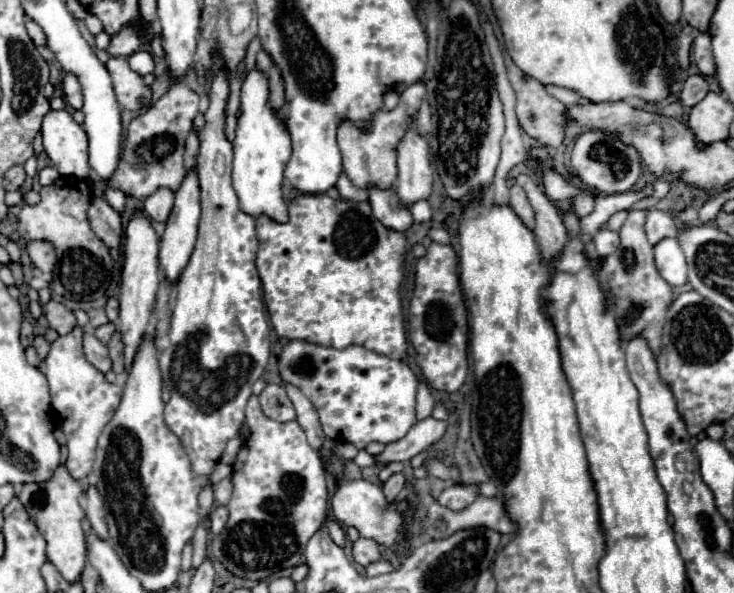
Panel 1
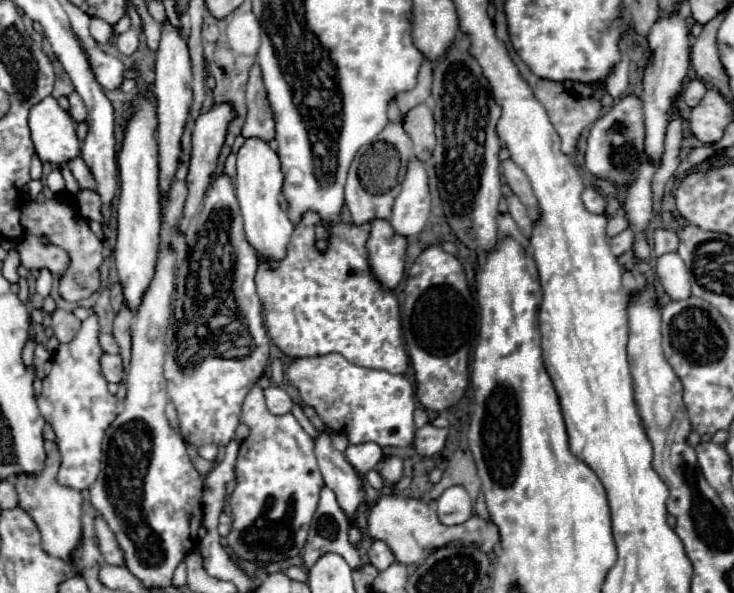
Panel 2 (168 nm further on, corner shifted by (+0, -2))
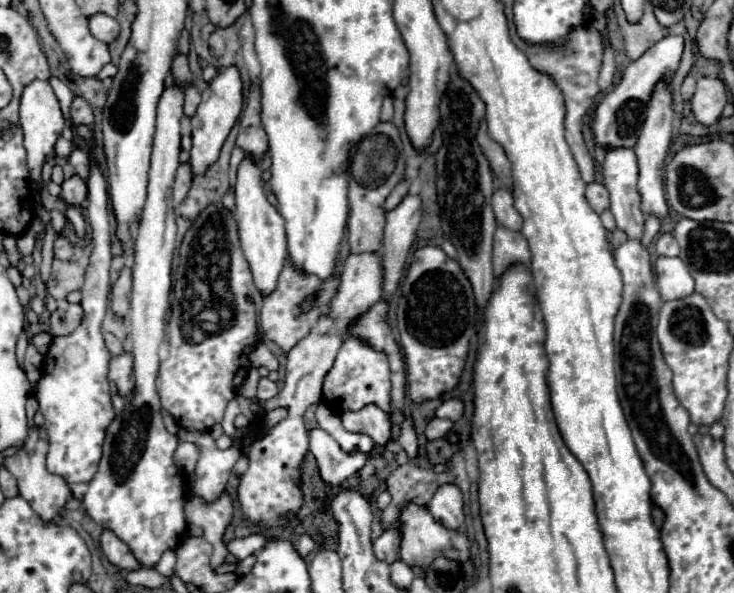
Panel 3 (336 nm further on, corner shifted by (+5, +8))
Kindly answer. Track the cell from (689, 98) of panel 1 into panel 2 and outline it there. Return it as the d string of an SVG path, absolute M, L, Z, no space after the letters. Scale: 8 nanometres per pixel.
M692 79L692 81L686 85L686 89L682 91L682 99L686 101L688 107L696 107L696 105L702 101L702 97L704 97L706 91L708 91L708 87L706 87L704 81Z

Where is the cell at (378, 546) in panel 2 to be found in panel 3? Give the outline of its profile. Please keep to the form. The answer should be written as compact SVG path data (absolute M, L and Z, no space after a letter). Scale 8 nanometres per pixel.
M387 529L383 535L373 543L375 557L387 563L395 563L399 559L399 547L401 547L401 531L399 529Z

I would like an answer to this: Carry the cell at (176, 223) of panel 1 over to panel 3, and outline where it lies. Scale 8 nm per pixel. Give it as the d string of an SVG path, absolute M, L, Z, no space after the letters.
M235 65L225 67L217 73L217 77L209 83L209 87L201 93L203 99L197 107L195 117L191 119L193 123L193 149L191 149L191 169L193 175L205 173L209 165L213 165L219 157L219 151L231 131L231 127L235 125L241 107L243 107L243 83L241 83L241 75L239 69Z

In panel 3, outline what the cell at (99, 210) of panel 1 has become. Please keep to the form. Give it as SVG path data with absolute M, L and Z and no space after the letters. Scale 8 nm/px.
M73 175L71 179L65 179L61 185L61 195L59 195L67 205L81 205L87 199L87 185L83 183L81 177Z

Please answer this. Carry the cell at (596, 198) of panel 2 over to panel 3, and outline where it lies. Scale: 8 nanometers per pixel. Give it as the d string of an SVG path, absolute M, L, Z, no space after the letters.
M591 183L591 185L587 185L587 201L589 201L589 205L593 207L593 211L595 213L603 213L605 209L609 209L609 193L607 193L607 189L605 189L605 185L601 185L601 183Z

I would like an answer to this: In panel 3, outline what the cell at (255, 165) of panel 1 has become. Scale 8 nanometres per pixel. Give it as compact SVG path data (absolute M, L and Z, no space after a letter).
M245 157L243 163L239 165L235 197L237 197L237 207L233 211L233 219L237 221L237 227L239 227L241 249L253 273L253 283L259 295L265 297L273 293L273 289L277 287L277 279L281 275L281 269L287 257L287 237L285 237L285 221L279 215L279 211L267 201L265 191L263 191L261 169L251 157Z

